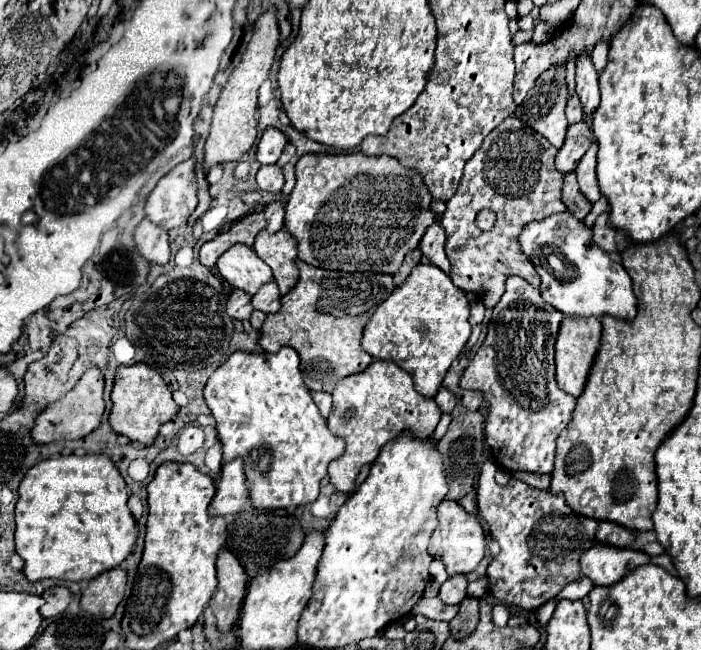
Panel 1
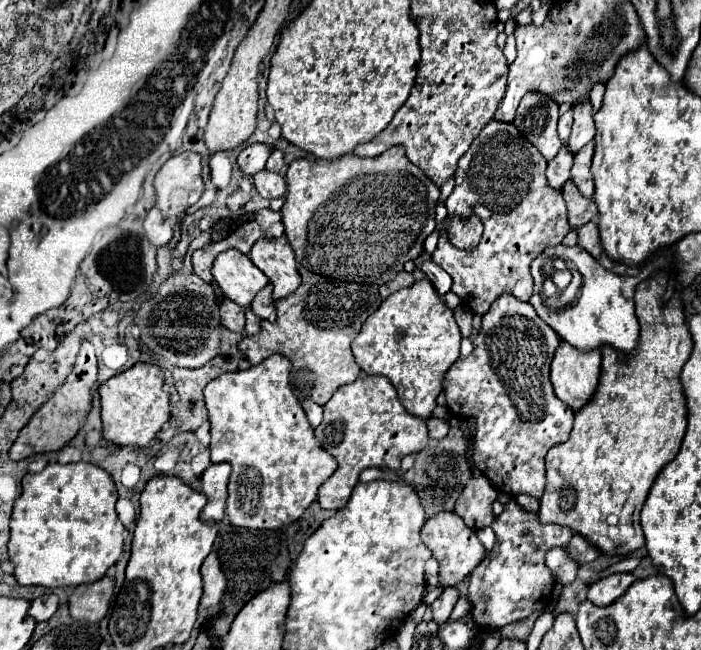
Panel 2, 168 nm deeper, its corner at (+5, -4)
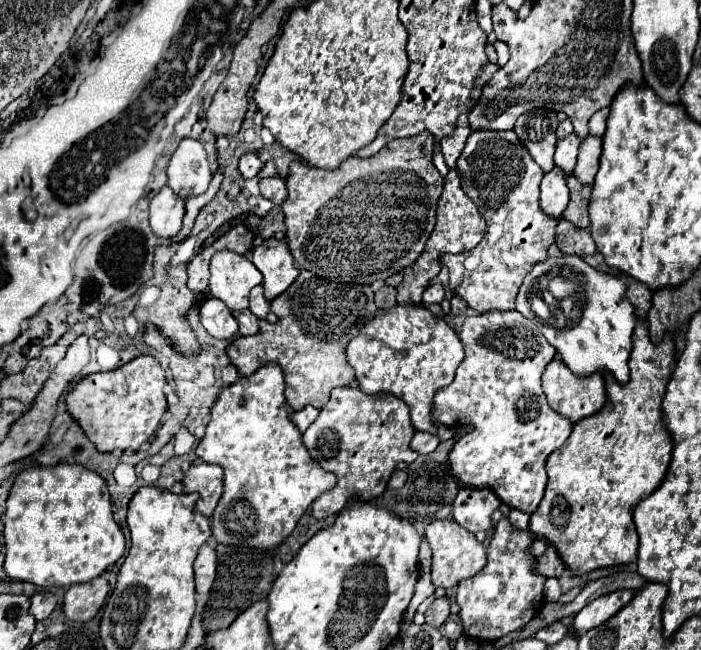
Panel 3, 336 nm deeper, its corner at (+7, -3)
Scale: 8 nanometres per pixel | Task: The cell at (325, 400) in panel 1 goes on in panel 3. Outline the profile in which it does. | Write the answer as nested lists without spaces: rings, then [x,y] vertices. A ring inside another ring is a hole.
[[[305,407],[305,409],[301,409],[301,411],[291,413],[291,419],[293,419],[293,423],[297,425],[297,429],[303,433],[303,431],[317,419],[317,415],[319,415],[319,409],[315,409],[315,407]]]

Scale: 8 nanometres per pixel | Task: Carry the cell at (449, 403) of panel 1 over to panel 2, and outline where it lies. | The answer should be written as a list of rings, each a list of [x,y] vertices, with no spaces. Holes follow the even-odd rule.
[[[431,418],[431,420],[427,420],[427,430],[429,430],[429,438],[441,440],[441,438],[447,436],[449,426],[443,420],[439,420],[439,418]]]

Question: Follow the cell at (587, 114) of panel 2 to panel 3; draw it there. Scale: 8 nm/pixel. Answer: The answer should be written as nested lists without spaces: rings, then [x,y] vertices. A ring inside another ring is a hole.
[[[571,133],[563,139],[559,139],[557,143],[557,151],[555,151],[555,165],[561,167],[565,171],[565,175],[571,175],[573,165],[577,161],[577,153],[581,147],[581,137],[577,133]]]

